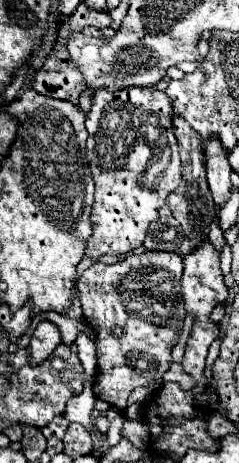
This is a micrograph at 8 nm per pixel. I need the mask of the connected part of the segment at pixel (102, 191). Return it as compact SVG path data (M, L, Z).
M154 86L122 88L120 92L100 88L94 92L94 104L86 118L86 158L96 184L96 202L90 216L94 234L88 240L86 256L100 260L104 254L126 254L142 246L150 222L158 218L158 208L164 206L166 196L180 186L182 162L178 156L178 142L172 132L172 116L172 100Z

